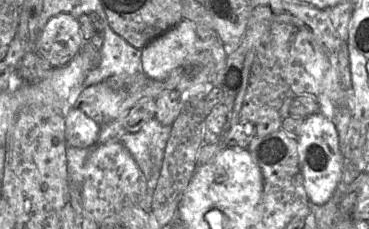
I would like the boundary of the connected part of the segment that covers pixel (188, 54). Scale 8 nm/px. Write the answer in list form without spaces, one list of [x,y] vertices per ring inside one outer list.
[[[189,20],[181,21],[141,50],[143,72],[151,79],[165,80],[175,69],[182,67],[196,57],[197,38],[196,25]]]

